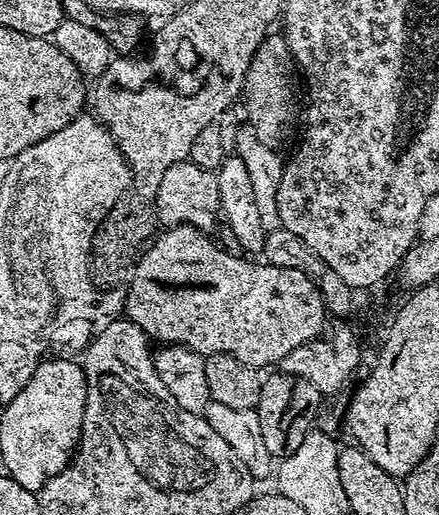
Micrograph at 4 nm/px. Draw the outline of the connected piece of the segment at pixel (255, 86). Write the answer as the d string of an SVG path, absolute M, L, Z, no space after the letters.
M268 33L260 41L256 53L252 53L252 61L246 70L246 80L242 86L241 98L246 99L246 119L245 122L264 141L264 145L280 149L281 146L291 137L294 126L300 123L300 99L294 96L294 79L296 83L296 68L294 59L290 56L290 50L286 47L286 40L281 34Z

